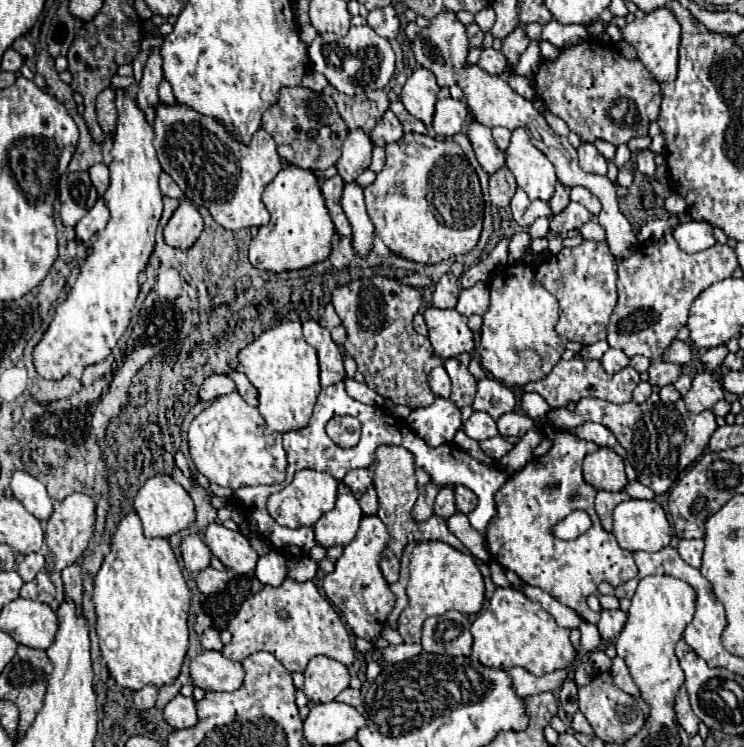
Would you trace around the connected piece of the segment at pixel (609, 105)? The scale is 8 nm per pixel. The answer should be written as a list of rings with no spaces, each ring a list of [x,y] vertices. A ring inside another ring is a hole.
[[[588,39],[562,49],[558,59],[540,63],[534,83],[536,95],[542,97],[548,111],[562,117],[586,143],[604,139],[618,147],[634,137],[644,137],[648,125],[658,119],[662,97],[654,77],[646,71],[642,61],[626,59],[618,47],[604,41]],[[540,85],[544,87],[542,93]]]

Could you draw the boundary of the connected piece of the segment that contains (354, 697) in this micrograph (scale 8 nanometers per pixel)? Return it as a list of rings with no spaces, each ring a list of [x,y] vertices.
[[[344,689],[338,697],[336,697],[336,701],[342,701],[342,703],[348,703],[348,705],[352,705],[352,707],[356,707],[356,709],[362,709],[362,695],[360,695],[360,691],[358,689]]]

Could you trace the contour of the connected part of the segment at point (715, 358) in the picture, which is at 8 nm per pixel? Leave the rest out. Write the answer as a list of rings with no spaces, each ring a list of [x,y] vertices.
[[[720,345],[720,347],[714,347],[714,349],[708,349],[702,357],[700,357],[700,361],[704,363],[704,367],[708,369],[708,371],[712,371],[712,369],[720,369],[722,367],[722,361],[724,361],[724,357],[728,355],[728,347],[726,345]]]

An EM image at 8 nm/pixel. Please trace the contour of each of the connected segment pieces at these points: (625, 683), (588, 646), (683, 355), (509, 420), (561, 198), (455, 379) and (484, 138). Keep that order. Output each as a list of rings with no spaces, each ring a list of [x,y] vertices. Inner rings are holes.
[[[614,657],[614,659],[612,659],[612,669],[610,669],[610,673],[612,673],[612,677],[614,677],[614,683],[616,683],[622,691],[626,691],[626,693],[632,695],[632,697],[640,697],[640,689],[634,685],[634,681],[632,681],[632,677],[630,677],[630,671],[628,671],[628,667],[626,667],[626,663],[624,663],[624,659]]]
[[[582,621],[582,625],[578,629],[580,629],[580,635],[582,637],[580,637],[580,647],[576,649],[576,659],[584,657],[586,653],[596,651],[602,645],[602,639],[600,639],[600,633],[598,633],[596,625]]]
[[[674,339],[674,341],[670,343],[670,347],[664,351],[662,359],[664,359],[664,361],[670,361],[670,363],[684,365],[684,363],[688,363],[688,361],[692,359],[692,353],[690,353],[690,347],[688,347],[688,343]]]
[[[506,413],[496,421],[496,425],[502,437],[522,437],[528,429],[534,427],[532,419],[520,413]]]
[[[558,183],[558,185],[556,185],[556,193],[554,193],[552,199],[550,199],[550,211],[552,211],[552,217],[558,215],[558,213],[562,213],[562,209],[566,209],[568,203],[570,203],[568,191],[564,189],[562,183]]]
[[[446,359],[444,367],[452,379],[452,395],[450,399],[462,409],[466,405],[472,405],[476,397],[476,379],[470,375],[468,367],[464,367],[458,359]]]
[[[470,121],[468,137],[472,141],[472,147],[474,147],[478,163],[482,165],[482,169],[488,175],[500,171],[506,165],[504,151],[500,151],[498,145],[494,145],[494,137],[492,137],[490,127],[486,127],[486,125],[478,123],[478,121]]]

